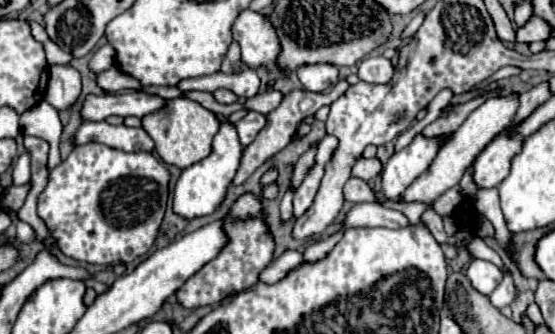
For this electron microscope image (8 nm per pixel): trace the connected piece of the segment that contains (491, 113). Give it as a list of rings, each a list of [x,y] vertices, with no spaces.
[[[511,92],[507,96],[493,96],[487,98],[479,108],[475,108],[467,120],[453,132],[453,136],[439,148],[439,154],[435,156],[435,160],[431,162],[431,166],[427,168],[427,172],[423,172],[411,186],[409,190],[405,190],[403,200],[405,202],[433,202],[437,196],[441,196],[445,190],[453,188],[455,184],[459,184],[459,180],[463,178],[465,170],[475,162],[475,158],[481,154],[481,150],[495,138],[499,136],[505,128],[511,126],[513,116],[519,108],[519,94]]]

